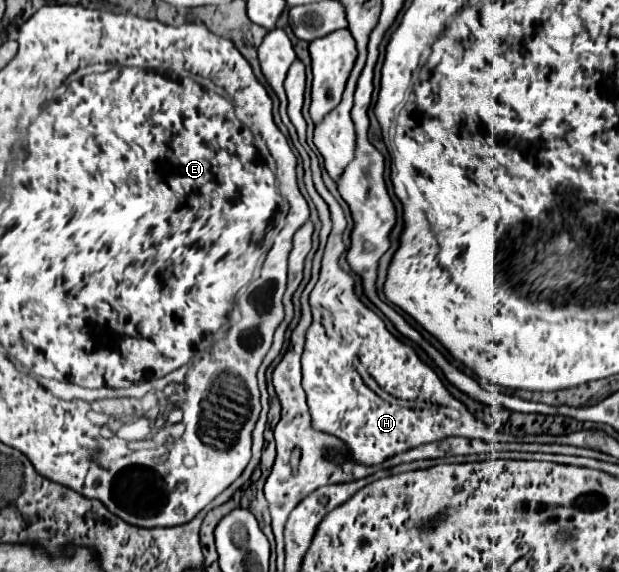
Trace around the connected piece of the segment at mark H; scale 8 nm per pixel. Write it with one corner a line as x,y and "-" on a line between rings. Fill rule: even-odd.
299,59
287,73
285,91
289,99
289,119
299,133
301,145
311,155
313,183
329,205
333,221
333,229
323,253
321,277
309,297
313,323
307,329
305,351
301,357
302,387
307,393
313,429
339,437
347,445
351,459
355,459
359,465
381,465
383,461
405,453
407,449
433,443
443,437
478,438
489,443
511,441
511,435
493,431
491,425
473,417
467,407
447,391
439,375
421,361
415,349
391,335
383,319
355,295
353,277
339,267
339,255
345,251
341,243
341,233
345,229
343,209
325,187
319,159
305,139
307,123
301,113
305,93
305,65
-
357,363
365,369
373,383
365,381
365,375
359,371
-
447,409
455,409
459,417
449,417

